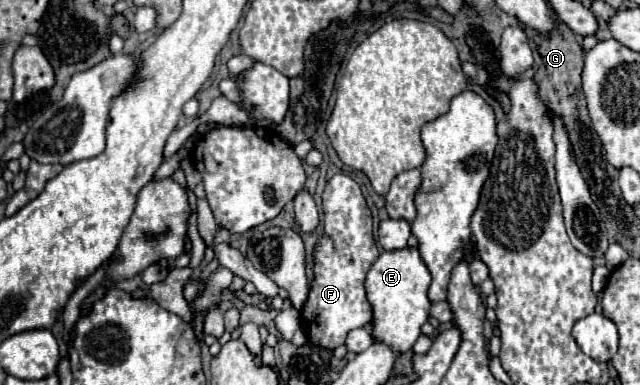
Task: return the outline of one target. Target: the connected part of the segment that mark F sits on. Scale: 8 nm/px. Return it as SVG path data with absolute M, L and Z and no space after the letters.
M336 173L326 183L326 189L322 193L322 211L324 211L324 215L322 215L324 231L322 231L322 237L314 245L314 267L312 267L314 279L310 281L308 301L300 311L300 319L302 319L302 329L306 331L306 335L312 343L334 351L336 347L340 347L346 341L348 331L352 331L356 327L364 327L366 323L372 321L372 309L366 299L364 279L366 279L366 273L372 267L372 263L378 259L378 249L376 249L374 235L372 235L372 213L360 191L360 185L354 179L350 179L344 173Z

